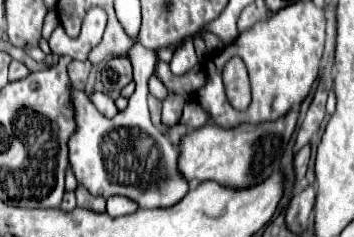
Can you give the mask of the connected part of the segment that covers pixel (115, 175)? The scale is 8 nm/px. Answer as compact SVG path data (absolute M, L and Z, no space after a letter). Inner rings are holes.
M137 43L129 51L129 59L133 63L133 81L137 87L129 97L127 109L117 113L113 119L103 117L91 99L83 91L75 89L73 99L77 133L69 139L69 165L77 185L85 187L91 195L105 199L123 195L135 201L141 209L171 207L185 197L189 191L189 181L177 173L177 147L173 147L169 137L163 135L161 129L157 129L149 119L147 81L155 69L155 53Z

